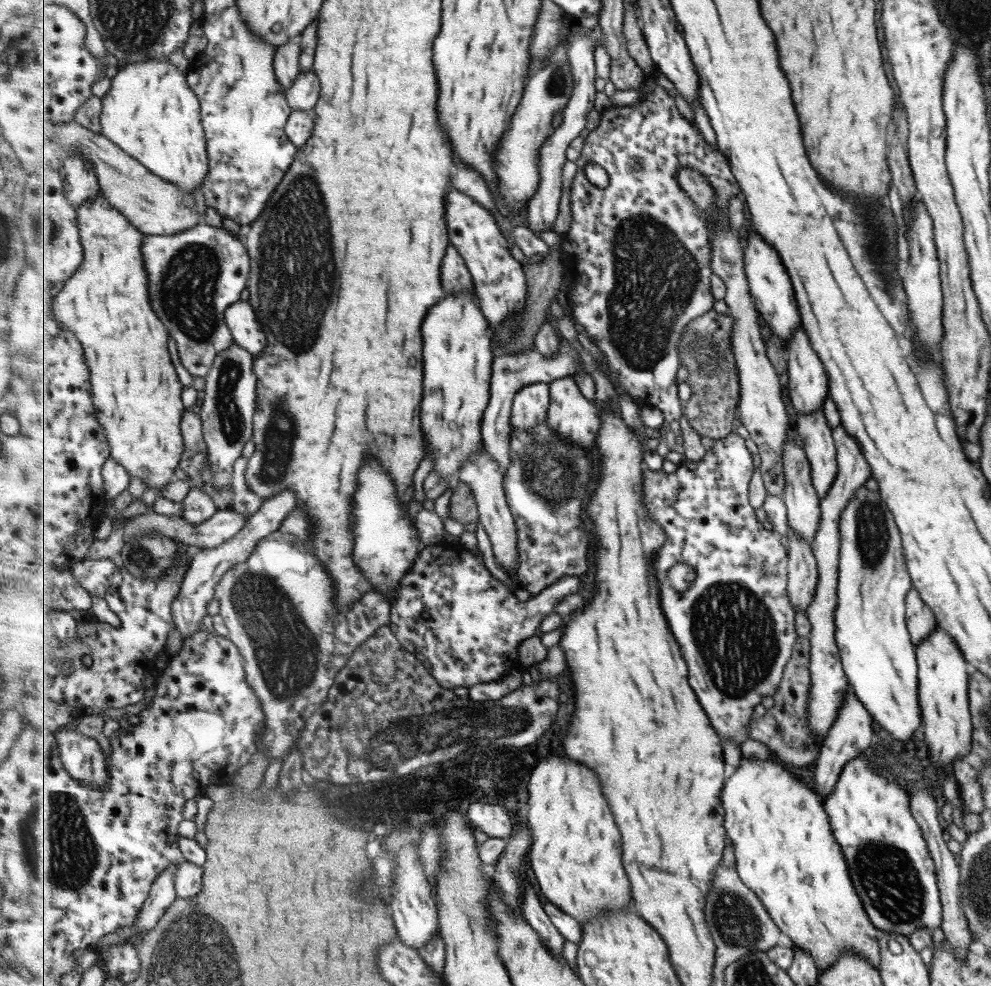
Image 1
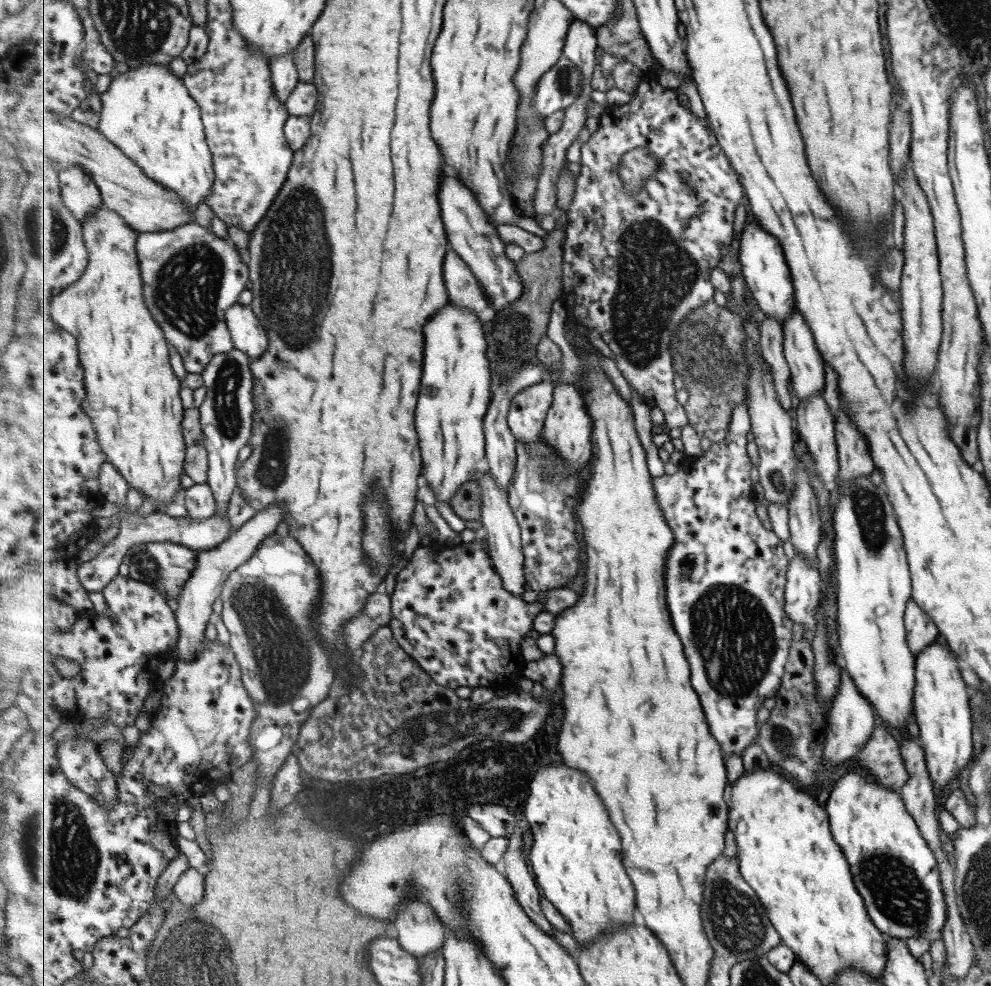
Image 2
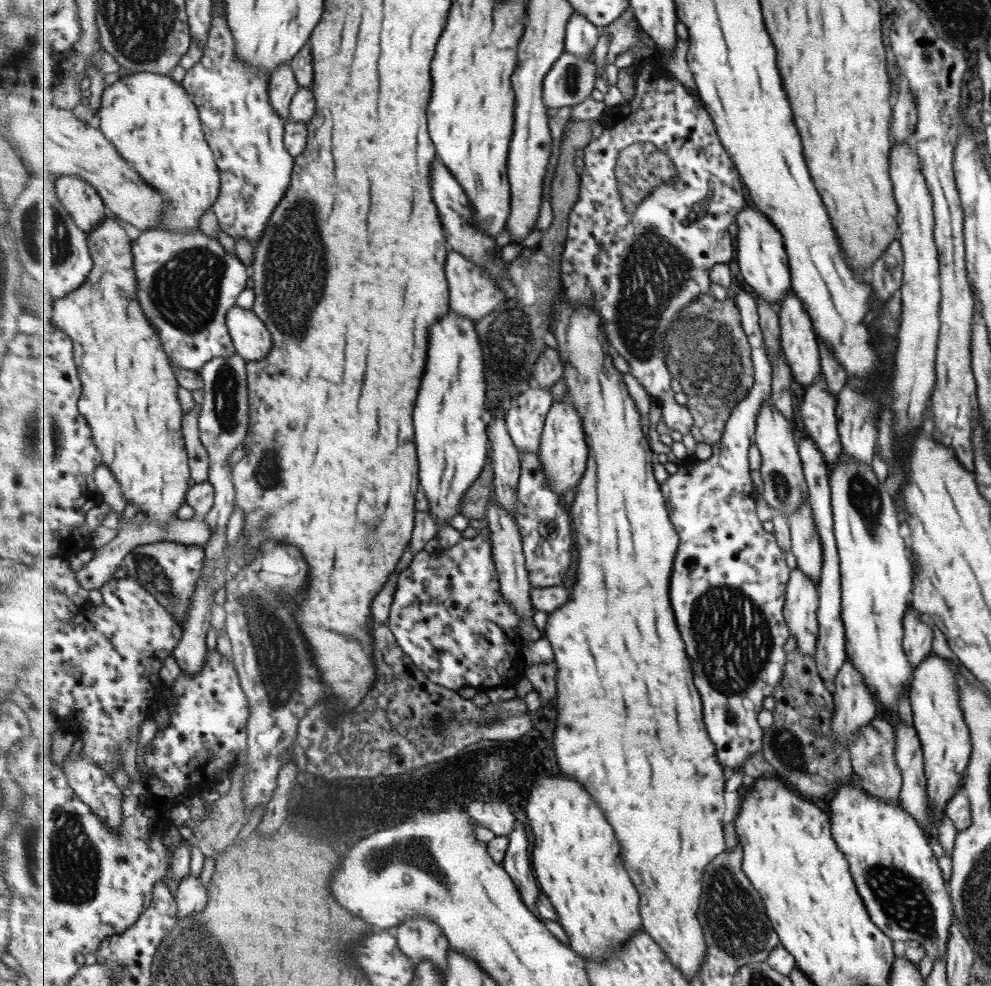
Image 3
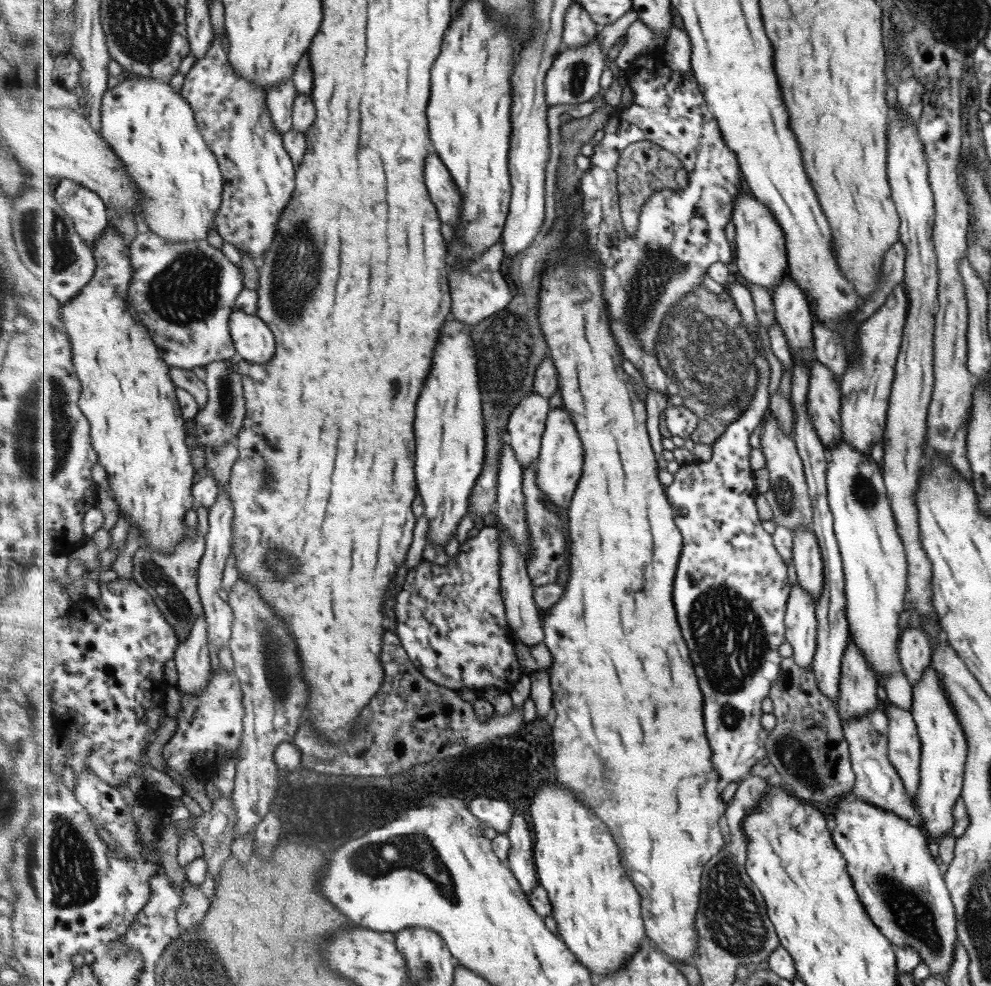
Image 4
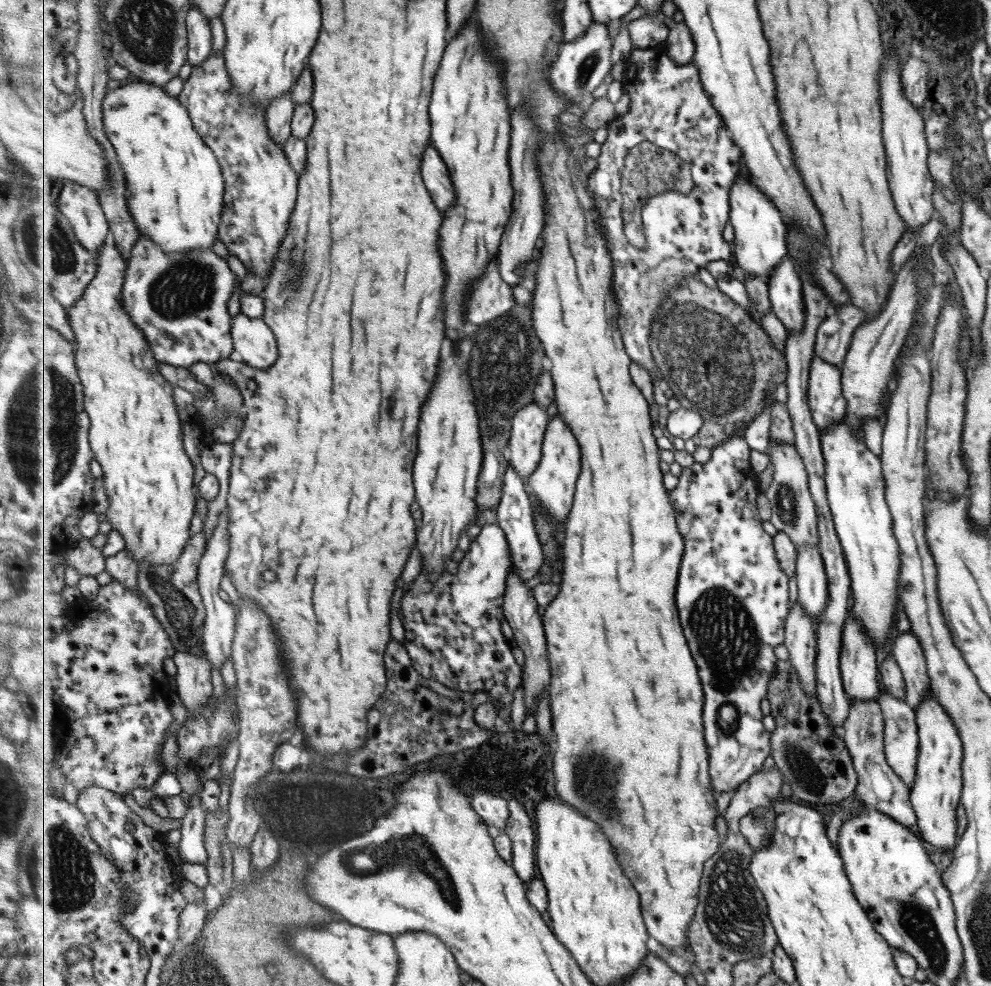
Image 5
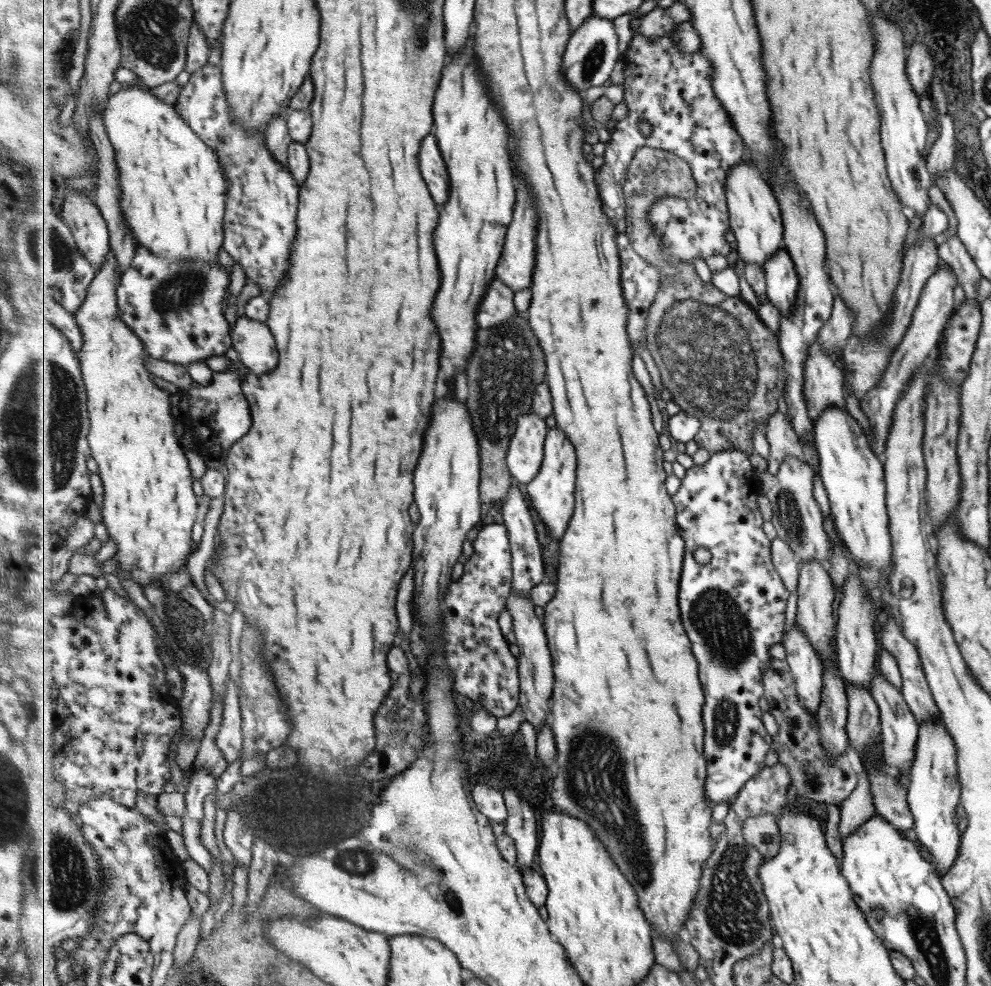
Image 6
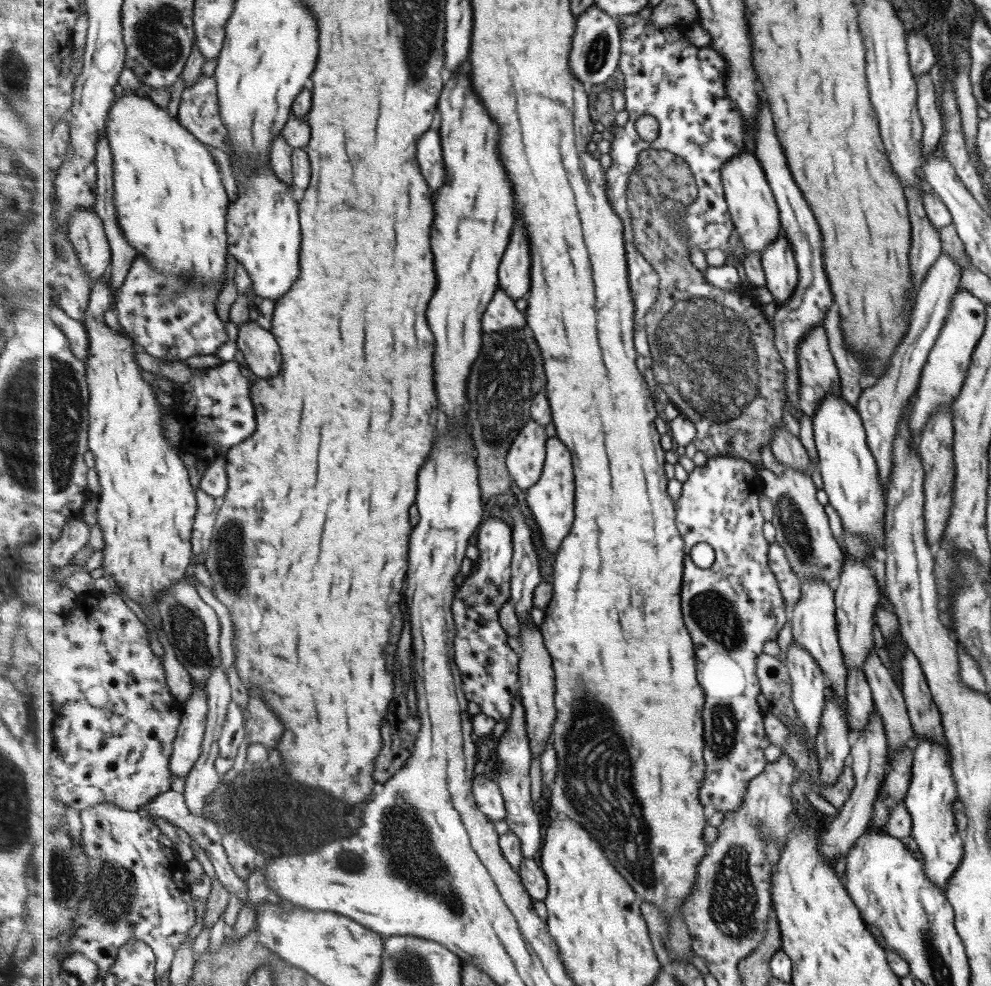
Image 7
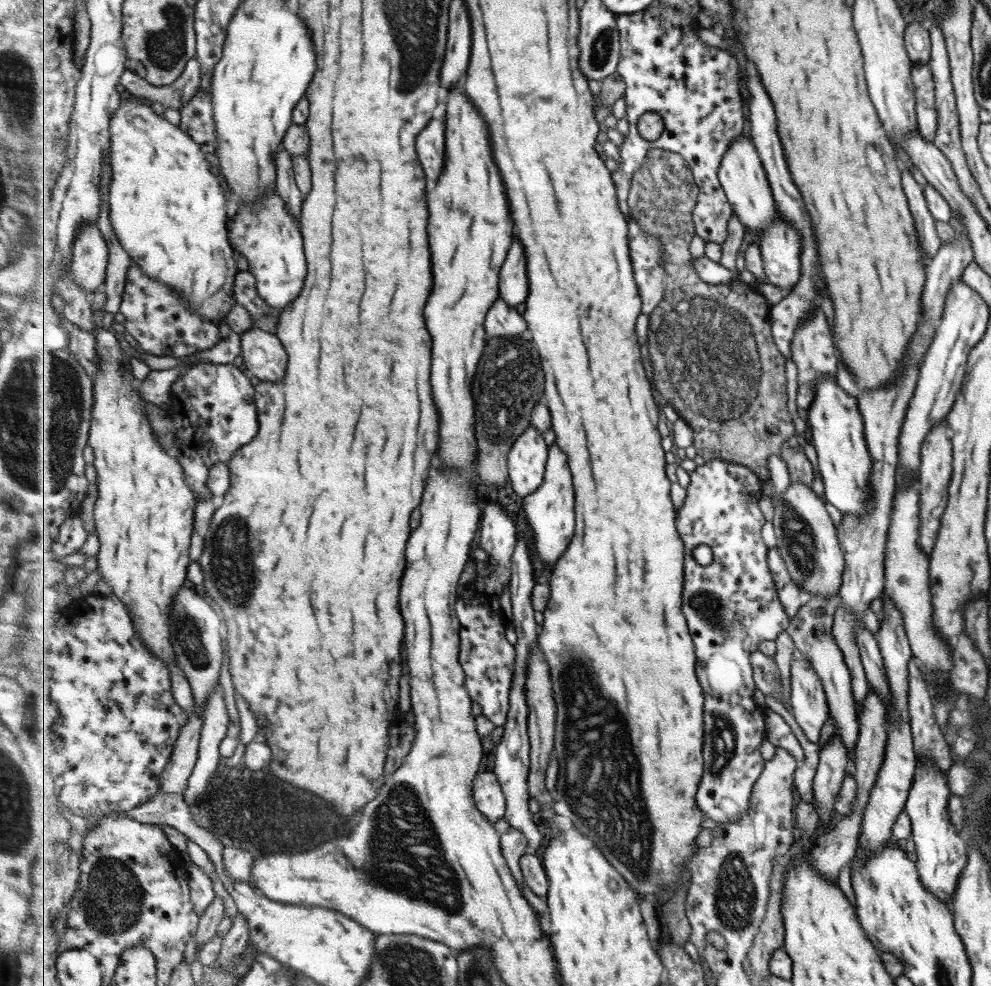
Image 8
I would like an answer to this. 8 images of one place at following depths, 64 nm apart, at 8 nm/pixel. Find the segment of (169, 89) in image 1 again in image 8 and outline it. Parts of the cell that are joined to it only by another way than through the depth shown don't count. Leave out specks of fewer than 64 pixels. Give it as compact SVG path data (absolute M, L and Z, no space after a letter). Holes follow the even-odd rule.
M125 96L121 102L119 110L112 118L112 147L111 147L111 165L113 167L113 178L110 184L110 221L113 225L115 234L124 249L129 253L133 265L144 269L148 276L153 280L160 280L171 286L171 289L177 289L181 295L191 305L191 309L195 309L197 313L203 314L205 319L219 323L225 320L233 307L237 305L233 294L235 294L235 276L237 276L237 262L235 262L235 252L233 252L233 244L230 241L229 228L227 228L227 200L226 193L221 193L221 186L217 182L217 178L211 174L209 170L209 162L205 160L205 154L201 152L201 146L197 141L188 135L184 129L170 124L164 117L157 115L151 109L150 102L140 100L131 96Z

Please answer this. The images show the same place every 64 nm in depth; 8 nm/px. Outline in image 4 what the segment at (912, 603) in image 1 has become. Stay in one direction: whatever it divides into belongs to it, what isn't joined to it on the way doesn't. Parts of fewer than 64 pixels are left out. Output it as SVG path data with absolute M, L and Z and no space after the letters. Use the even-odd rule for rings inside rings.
M903 627L896 644L896 653L902 674L910 685L914 684L929 665L930 648L927 635L920 627Z

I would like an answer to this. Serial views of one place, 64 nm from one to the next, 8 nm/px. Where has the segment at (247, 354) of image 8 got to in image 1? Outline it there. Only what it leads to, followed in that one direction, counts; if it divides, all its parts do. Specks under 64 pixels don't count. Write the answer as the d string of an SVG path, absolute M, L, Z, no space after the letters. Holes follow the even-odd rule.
M239 301L226 311L226 321L235 342L259 356L268 346L268 337L251 302Z

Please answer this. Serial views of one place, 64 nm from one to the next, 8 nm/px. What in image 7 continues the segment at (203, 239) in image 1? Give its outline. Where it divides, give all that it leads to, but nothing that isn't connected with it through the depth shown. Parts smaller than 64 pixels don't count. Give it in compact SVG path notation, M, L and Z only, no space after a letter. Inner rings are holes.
M138 255L123 288L116 293L116 312L125 333L145 348L147 354L169 362L185 363L195 356L216 355L219 347L229 340L227 326L219 318L215 306L220 292L216 284L210 284L196 274L166 274L164 270L154 268L144 256Z

